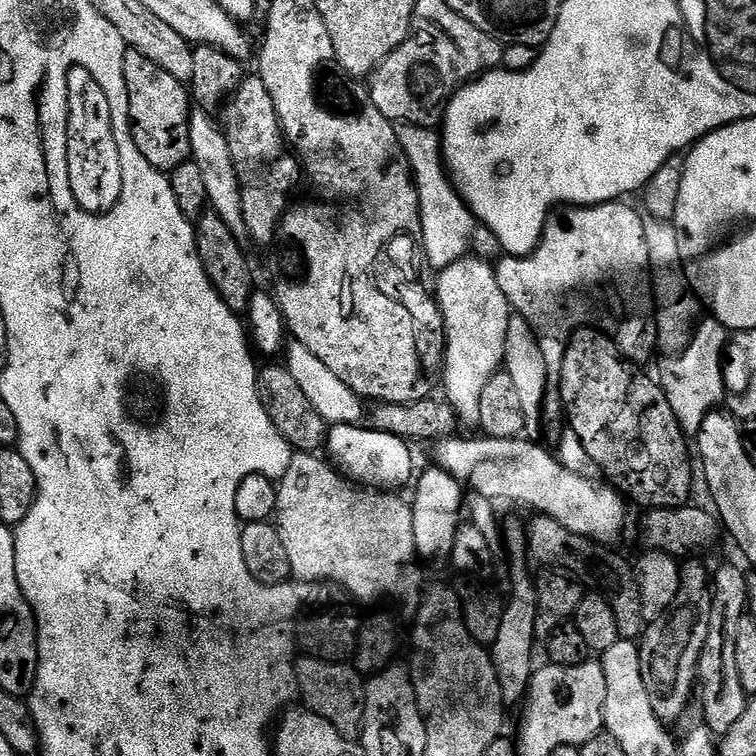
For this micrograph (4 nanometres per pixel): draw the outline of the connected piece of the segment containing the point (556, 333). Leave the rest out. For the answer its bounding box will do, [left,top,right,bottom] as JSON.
[495,202,660,385]

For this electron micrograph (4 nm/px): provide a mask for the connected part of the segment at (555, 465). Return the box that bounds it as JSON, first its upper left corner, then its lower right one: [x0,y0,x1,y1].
[435,438,624,542]

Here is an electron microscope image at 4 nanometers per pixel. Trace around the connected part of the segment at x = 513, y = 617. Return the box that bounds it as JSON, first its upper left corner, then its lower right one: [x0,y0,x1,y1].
[490,568,538,706]

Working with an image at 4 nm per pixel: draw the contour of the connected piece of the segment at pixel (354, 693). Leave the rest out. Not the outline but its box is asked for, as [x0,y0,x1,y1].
[296,658,366,741]

